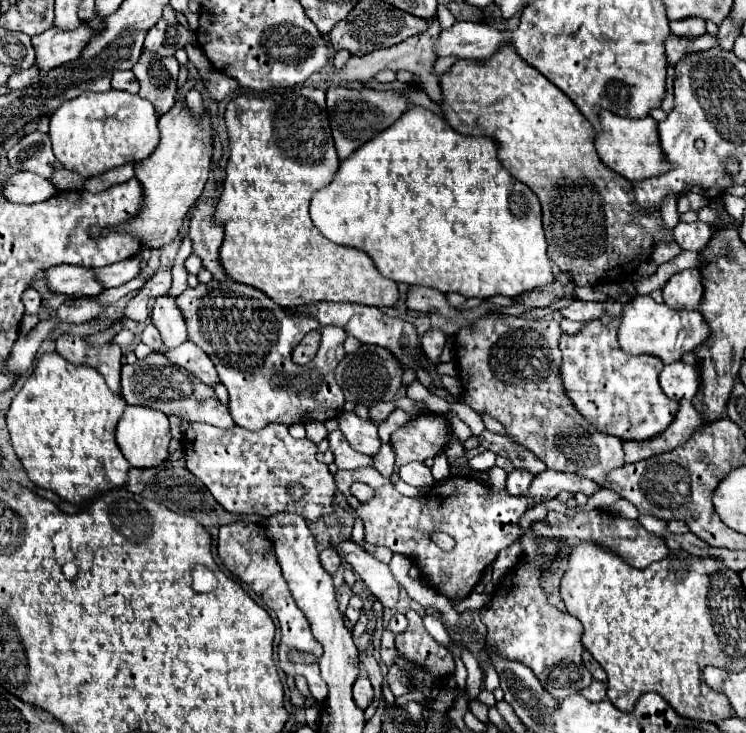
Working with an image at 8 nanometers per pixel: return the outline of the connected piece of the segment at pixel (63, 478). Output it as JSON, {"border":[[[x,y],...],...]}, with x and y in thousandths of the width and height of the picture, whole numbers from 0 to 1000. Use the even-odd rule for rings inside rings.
{"border":[[[76,480],[58,483],[50,494],[47,508],[39,513],[28,535],[17,543],[9,562],[9,584],[15,592],[15,603],[39,655],[47,663],[71,668],[76,677],[95,688],[111,688],[133,671],[168,663],[170,641],[176,636],[154,603],[154,584],[160,570],[165,568],[168,554],[170,548],[162,540],[154,540],[143,529],[138,513],[133,513],[119,499],[98,499]]]}

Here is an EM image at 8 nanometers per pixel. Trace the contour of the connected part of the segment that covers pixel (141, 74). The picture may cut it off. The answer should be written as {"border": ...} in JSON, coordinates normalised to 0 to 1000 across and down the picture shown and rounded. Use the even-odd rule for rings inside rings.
{"border":[[[186,79],[178,101],[189,115],[186,131],[208,145],[210,158],[218,158],[235,142],[240,85],[235,79]]]}

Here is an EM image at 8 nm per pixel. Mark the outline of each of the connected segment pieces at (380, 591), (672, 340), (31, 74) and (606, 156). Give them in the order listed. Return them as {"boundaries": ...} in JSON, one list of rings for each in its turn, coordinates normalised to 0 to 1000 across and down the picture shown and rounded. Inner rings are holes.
{"boundaries":[[[[457,739],[449,745],[452,756],[484,786],[484,791],[492,797],[492,802],[503,810],[503,816],[516,827],[527,829],[535,816],[535,797],[529,786],[524,783],[521,772],[492,756],[484,745],[476,739]]],[[[854,404],[843,409],[832,426],[832,442],[827,450],[827,464],[832,477],[843,483],[870,483],[881,486],[889,497],[913,491],[918,480],[932,477],[950,458],[950,445],[934,423],[902,423],[891,415],[881,415],[873,404]]],[[[42,90],[39,95],[31,95],[31,98],[23,98],[23,101],[12,104],[9,120],[12,123],[25,123],[25,120],[31,123],[31,120],[47,115],[50,109],[52,109],[52,93],[50,90]]],[[[808,150],[808,153],[803,153],[803,161],[806,161],[808,175],[798,191],[798,202],[811,226],[830,235],[843,248],[875,243],[878,237],[889,237],[897,232],[894,221],[889,221],[889,205],[883,199],[881,166],[873,158],[846,164],[846,161],[832,161],[832,158],[824,158],[824,156]]]]}

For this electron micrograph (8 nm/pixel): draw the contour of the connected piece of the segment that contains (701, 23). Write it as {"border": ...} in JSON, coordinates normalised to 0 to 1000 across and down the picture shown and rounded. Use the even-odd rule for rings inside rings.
{"border":[[[916,25],[899,30],[899,46],[905,49],[937,49],[945,44],[945,27],[942,25]]]}

